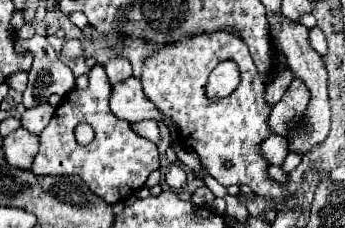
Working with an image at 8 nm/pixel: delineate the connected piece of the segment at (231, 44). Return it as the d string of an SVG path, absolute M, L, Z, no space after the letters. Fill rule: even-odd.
M212 32L164 46L154 56L146 58L142 68L142 86L156 108L160 108L180 126L182 146L194 150L206 166L208 174L214 176L222 186L246 184L254 194L280 200L282 206L288 208L294 206L294 202L286 198L288 192L284 192L274 180L268 178L268 164L258 154L258 144L272 134L266 124L270 108L264 100L266 84L254 66L246 42L228 32ZM222 60L234 60L240 68L242 80L230 96L210 100L206 96L206 82L210 72ZM224 162L232 162L234 170L226 170Z

